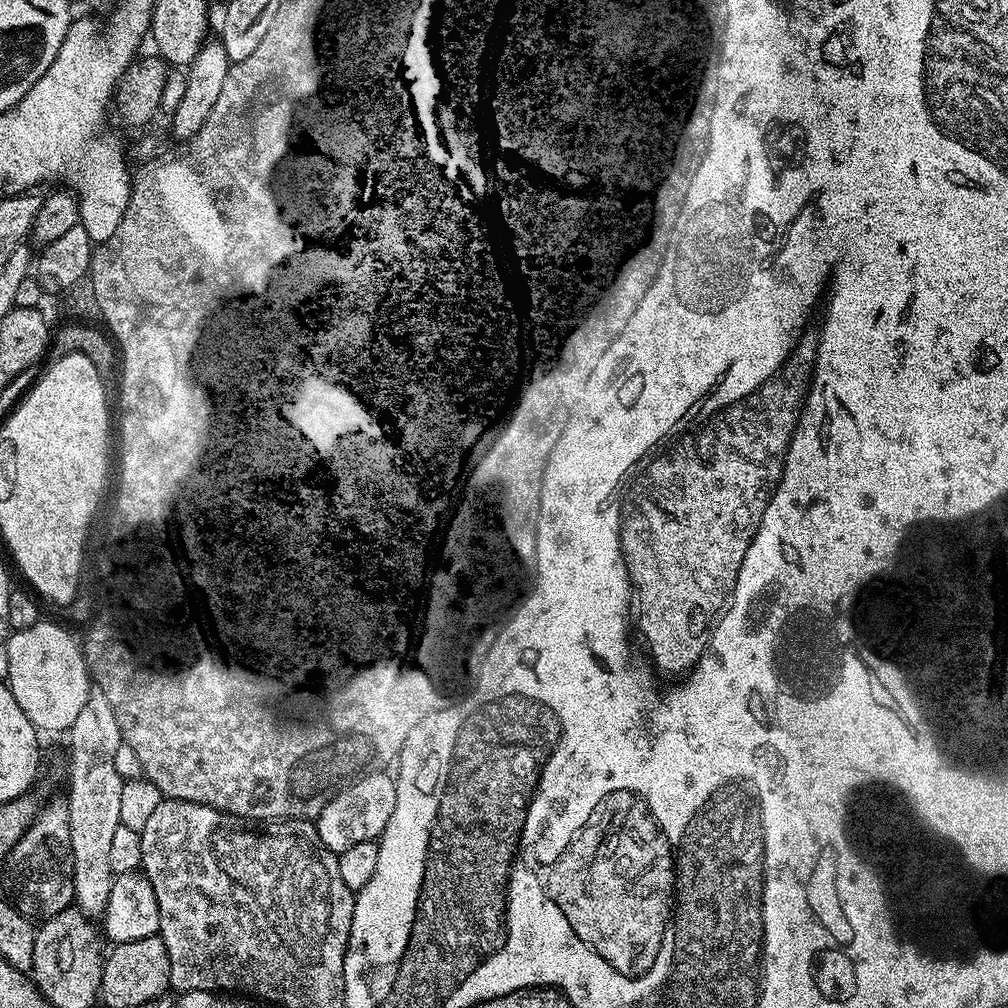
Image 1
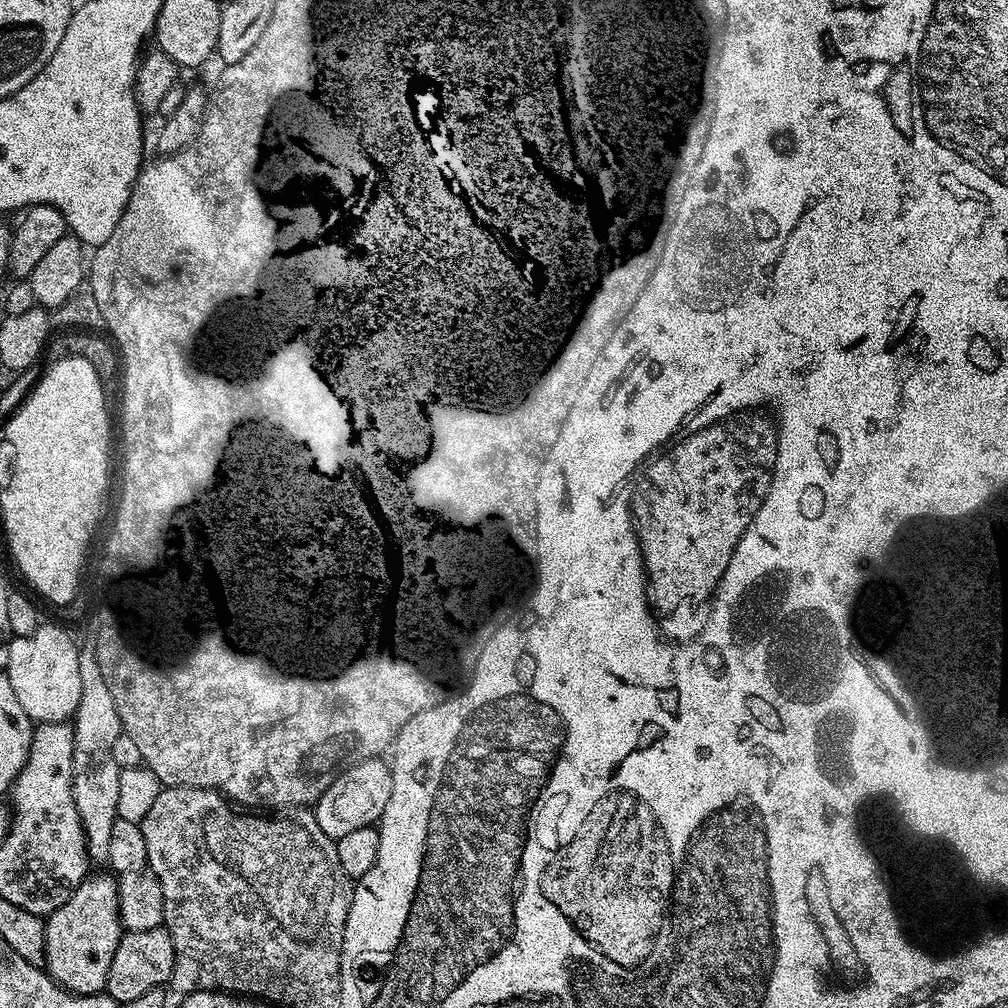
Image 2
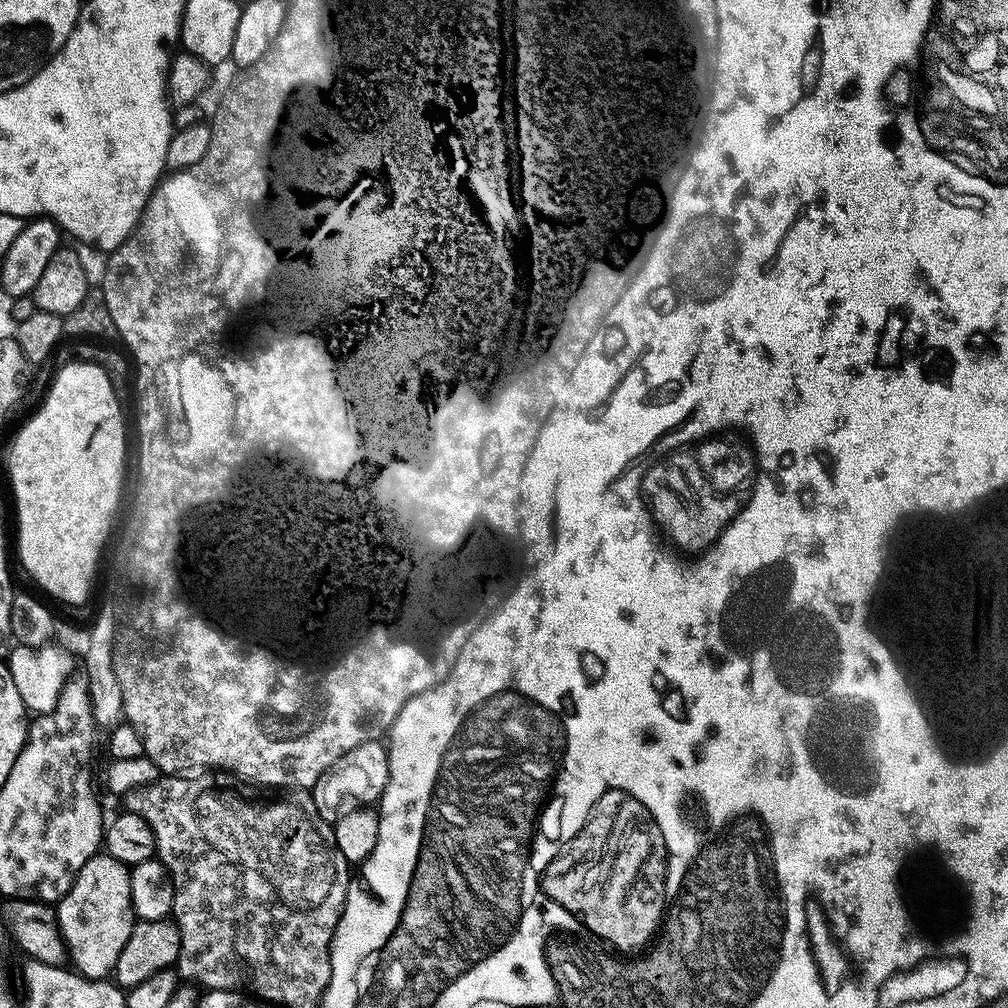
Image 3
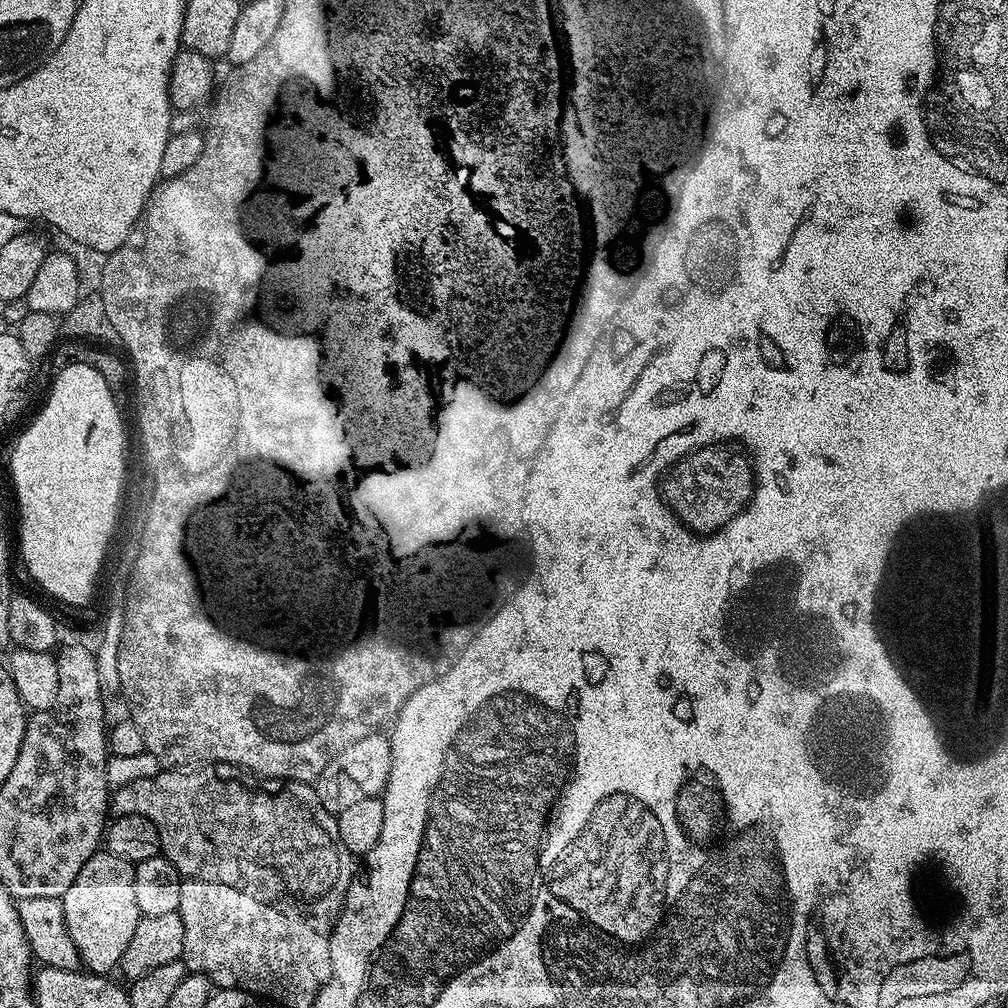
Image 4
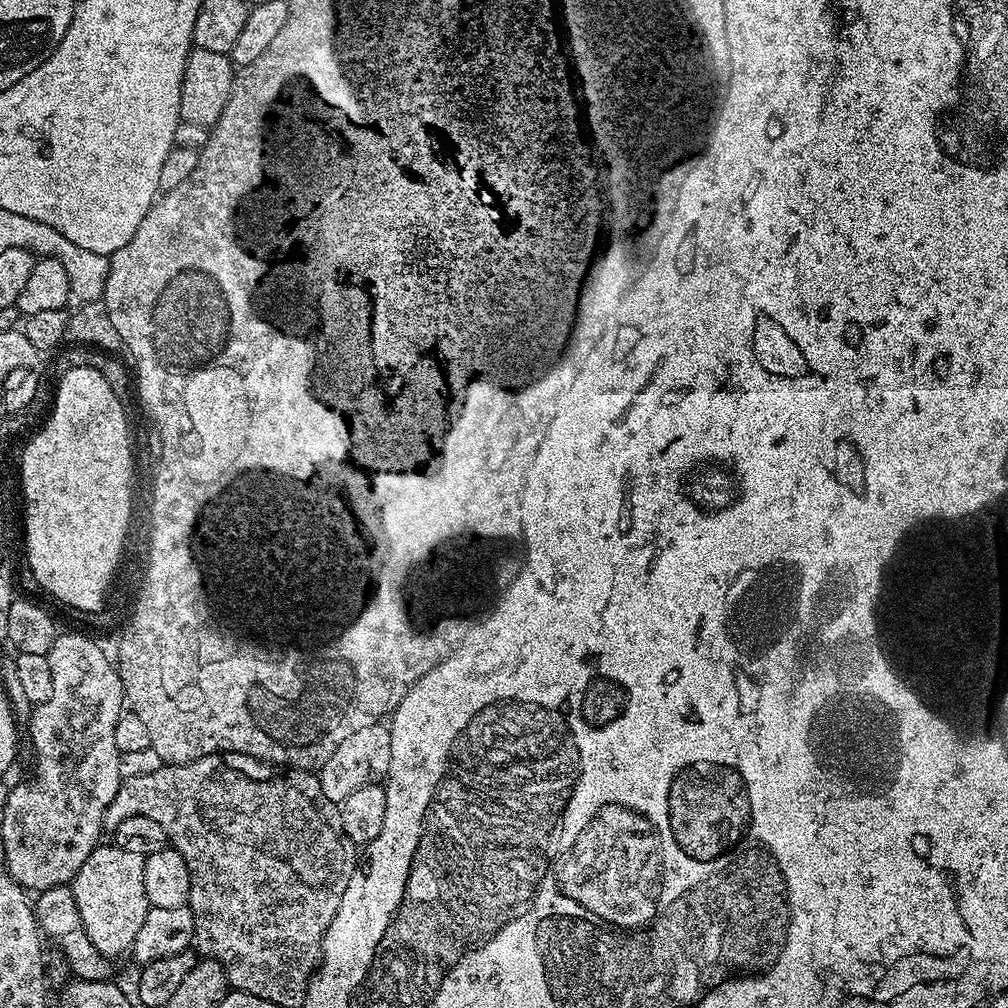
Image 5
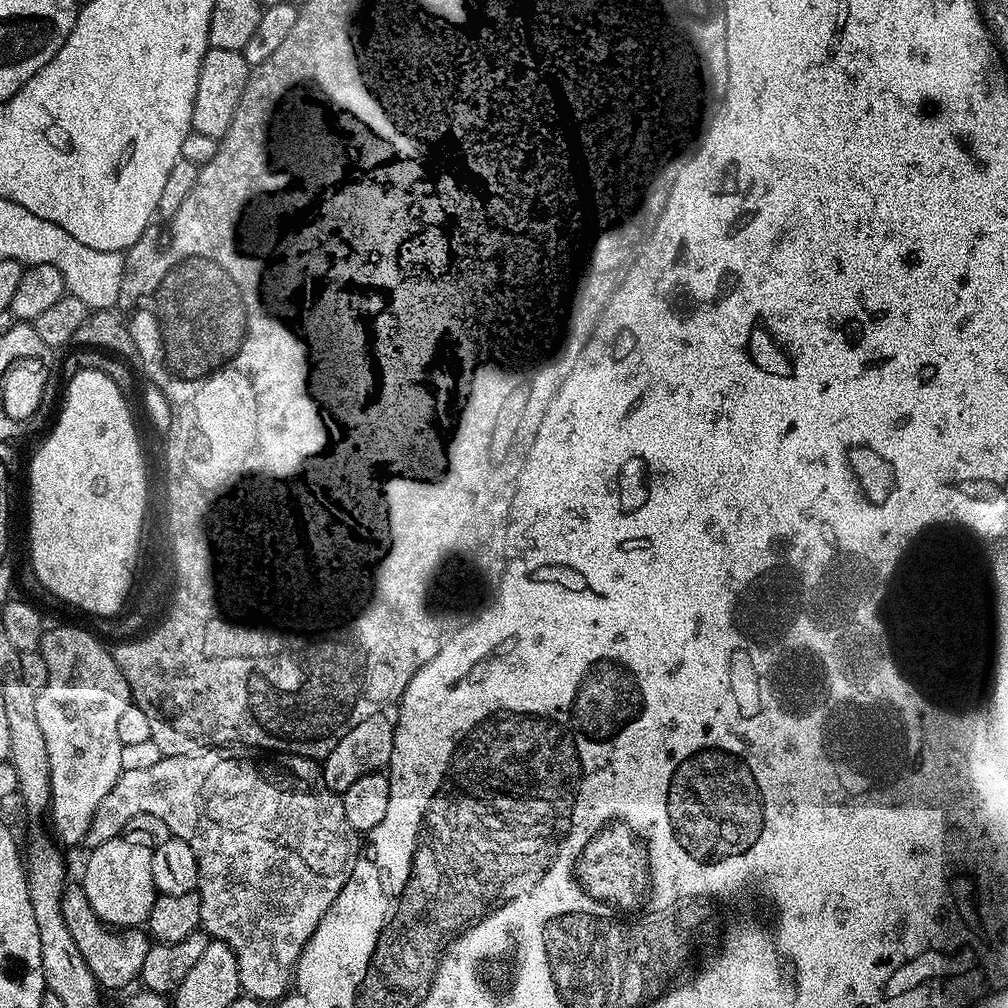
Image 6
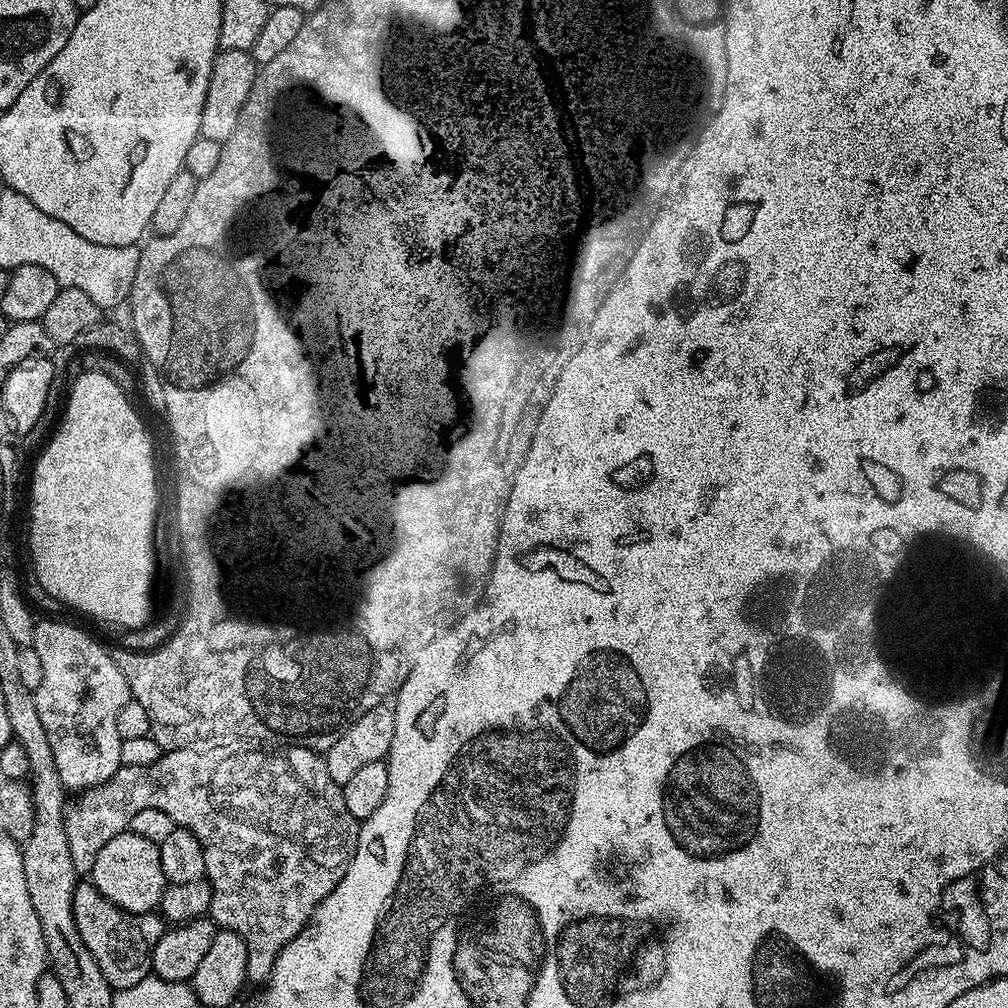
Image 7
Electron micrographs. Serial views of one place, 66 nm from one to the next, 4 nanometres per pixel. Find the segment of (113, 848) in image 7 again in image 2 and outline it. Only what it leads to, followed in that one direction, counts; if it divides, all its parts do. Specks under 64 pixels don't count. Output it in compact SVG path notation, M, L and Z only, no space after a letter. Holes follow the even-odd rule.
M107 875L85 876L68 901L47 917L44 926L46 971L56 983L77 996L95 996L105 991L110 962L122 935L118 898L120 886L115 875Z

